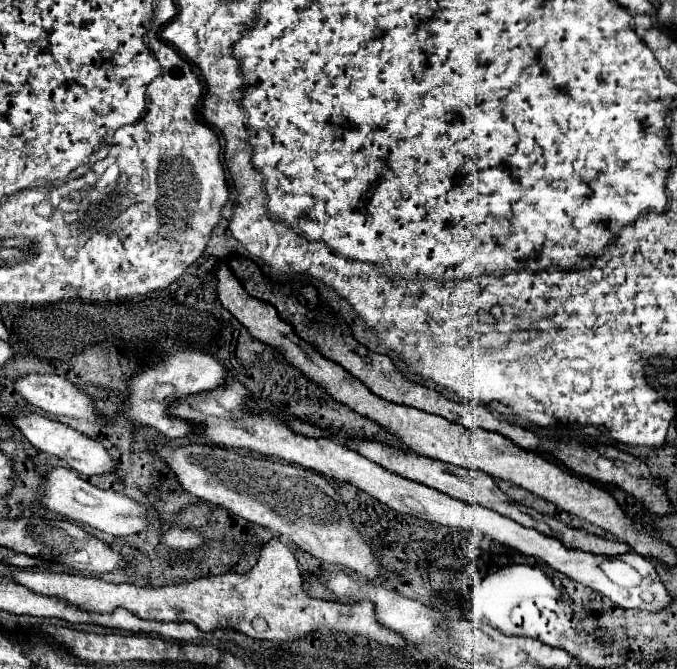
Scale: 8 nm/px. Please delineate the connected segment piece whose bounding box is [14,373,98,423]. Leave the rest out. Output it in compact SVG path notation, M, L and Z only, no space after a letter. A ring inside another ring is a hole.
M28 373L14 379L14 389L30 405L36 405L48 413L88 419L92 423L98 421L98 415L92 407L92 399L60 375Z

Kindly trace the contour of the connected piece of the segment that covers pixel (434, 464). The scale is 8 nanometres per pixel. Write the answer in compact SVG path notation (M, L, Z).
M348 441L346 443L350 449L362 453L364 457L368 457L370 461L382 465L384 469L388 471L394 471L402 477L408 477L412 481L418 481L418 483L424 483L424 485L430 485L454 499L460 499L460 501L466 501L466 503L472 503L472 505L480 505L480 507L488 507L492 511L498 511L500 515L504 517L510 517L522 525L528 525L528 527L534 527L538 529L540 533L544 535L550 535L550 537L556 537L560 541L564 541L566 545L574 547L574 549L582 549L582 551L590 551L590 553L598 553L598 555L620 555L620 553L628 553L630 547L626 543L618 543L618 541L606 541L606 539L600 539L592 533L586 533L586 531L578 531L578 529L570 529L566 527L564 523L560 523L558 519L554 517L546 517L530 507L524 507L516 501L512 501L508 495L504 495L498 485L494 483L494 479L482 471L468 471L468 469L462 469L462 467L456 467L456 465L450 465L450 463L442 463L442 461L434 461L434 459L428 459L428 457L420 457L416 453L404 453L402 449L398 447L386 447L382 443L374 443L374 441Z

